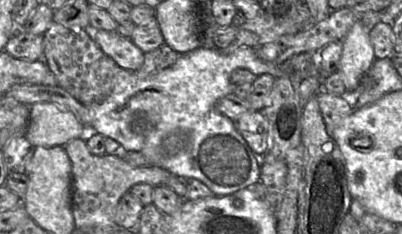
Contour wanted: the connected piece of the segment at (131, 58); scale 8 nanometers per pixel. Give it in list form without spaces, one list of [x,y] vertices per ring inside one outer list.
[[[92,30],[91,38],[122,69],[137,71],[142,66],[145,53],[130,38],[106,30]]]

